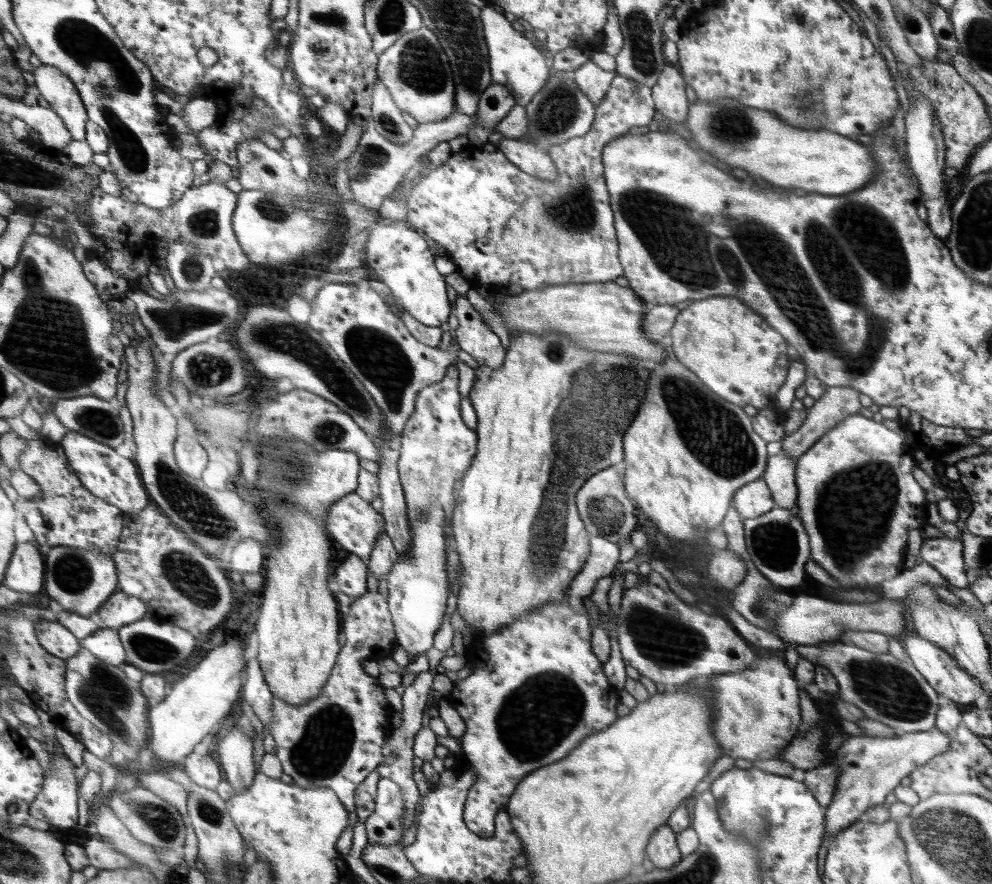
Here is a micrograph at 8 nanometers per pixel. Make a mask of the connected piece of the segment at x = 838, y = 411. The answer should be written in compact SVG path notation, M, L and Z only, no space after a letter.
M848 386L826 387L812 408L806 410L806 421L782 443L782 451L797 463L798 459L822 436L829 433L844 418L860 412L860 390Z

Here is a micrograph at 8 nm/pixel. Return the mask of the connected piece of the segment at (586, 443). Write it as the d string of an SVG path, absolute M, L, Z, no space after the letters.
M547 330L545 334L540 335L526 331L515 332L515 334L510 334L510 341L510 347L506 349L505 362L500 368L478 365L474 369L475 379L469 398L478 416L477 451L473 464L466 470L465 477L461 480L462 488L458 490L456 508L453 508L454 539L452 542L460 560L460 590L456 591L456 610L466 622L468 626L466 630L480 638L489 637L496 629L512 624L518 617L532 612L539 606L544 606L549 602L562 603L567 598L568 588L582 570L590 552L591 536L586 531L584 520L577 509L577 493L590 477L624 461L622 460L624 456L622 436L624 436L624 430L630 426L632 418L636 416L638 404L646 394L646 388L648 388L646 380L655 362L649 358L638 360L638 358L628 358L628 356L618 356L612 352L600 354L595 350L584 350L584 346L578 348L577 342L573 342L567 334L557 330Z

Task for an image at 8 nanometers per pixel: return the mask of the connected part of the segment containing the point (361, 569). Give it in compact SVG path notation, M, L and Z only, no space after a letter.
M349 553L336 569L336 582L340 590L350 598L351 603L367 591L367 571L365 561L354 553Z

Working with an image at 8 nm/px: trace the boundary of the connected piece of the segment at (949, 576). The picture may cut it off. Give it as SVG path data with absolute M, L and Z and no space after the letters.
M948 538L946 542L942 542L942 556L938 556L936 562L942 562L942 568L936 568L936 570L950 585L964 588L968 584L961 540L956 541Z

